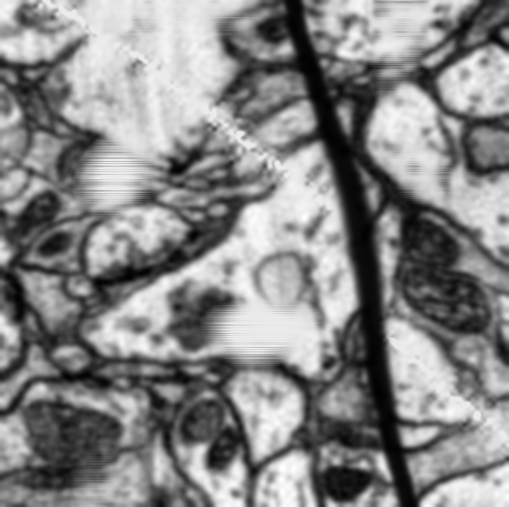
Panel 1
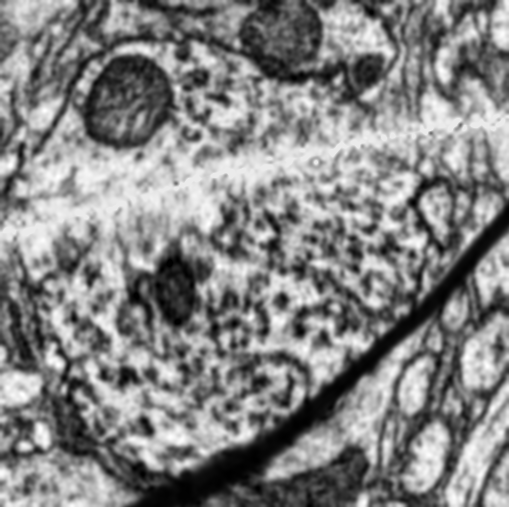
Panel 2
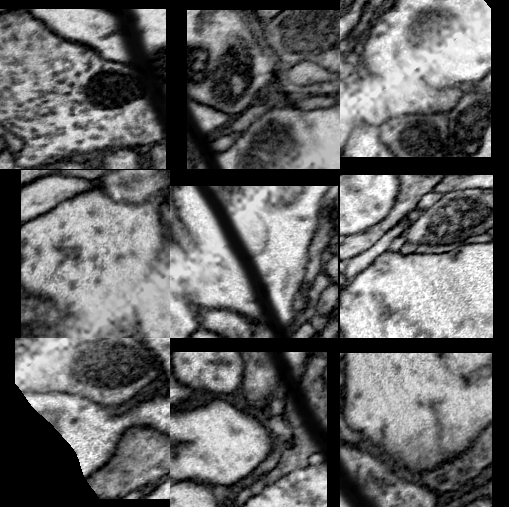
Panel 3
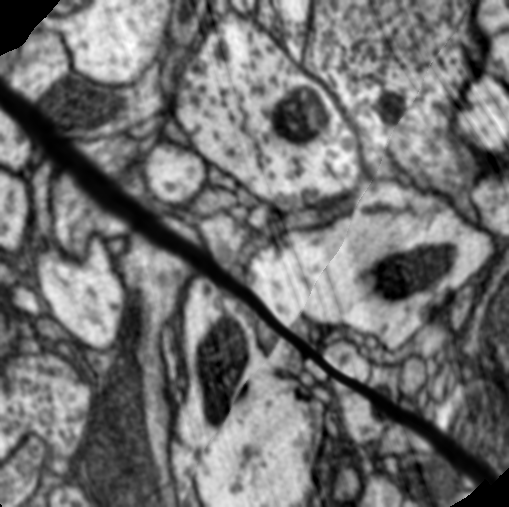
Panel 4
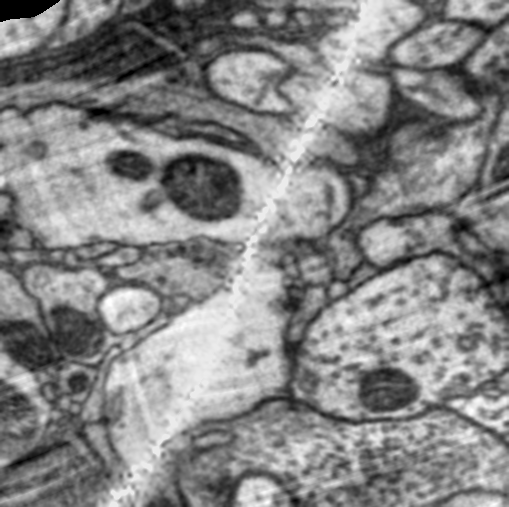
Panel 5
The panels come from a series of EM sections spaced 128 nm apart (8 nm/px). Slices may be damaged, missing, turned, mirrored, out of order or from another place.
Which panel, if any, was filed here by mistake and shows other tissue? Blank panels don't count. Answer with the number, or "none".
2

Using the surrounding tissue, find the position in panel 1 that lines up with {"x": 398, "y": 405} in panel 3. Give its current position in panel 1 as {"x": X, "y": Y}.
{"x": 165, "y": 47}

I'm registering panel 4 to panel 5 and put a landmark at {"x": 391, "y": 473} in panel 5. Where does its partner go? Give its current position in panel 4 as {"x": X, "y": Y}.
{"x": 390, "y": 57}

